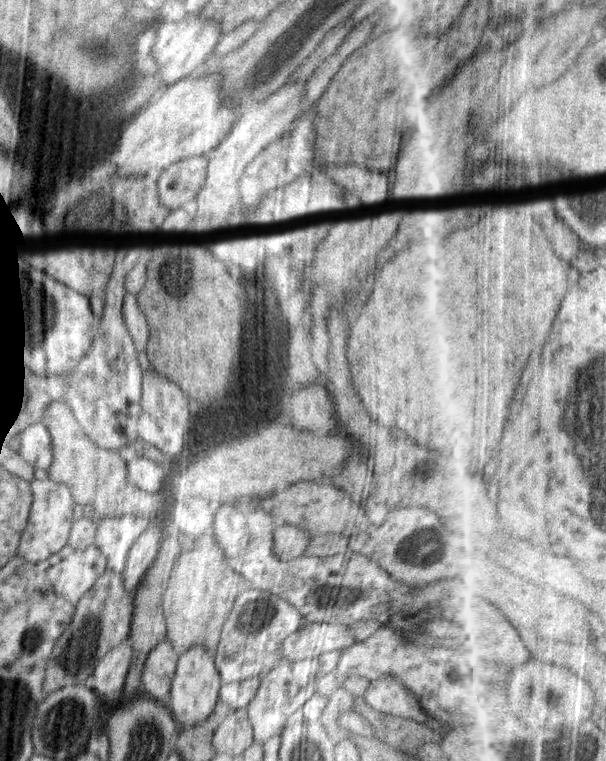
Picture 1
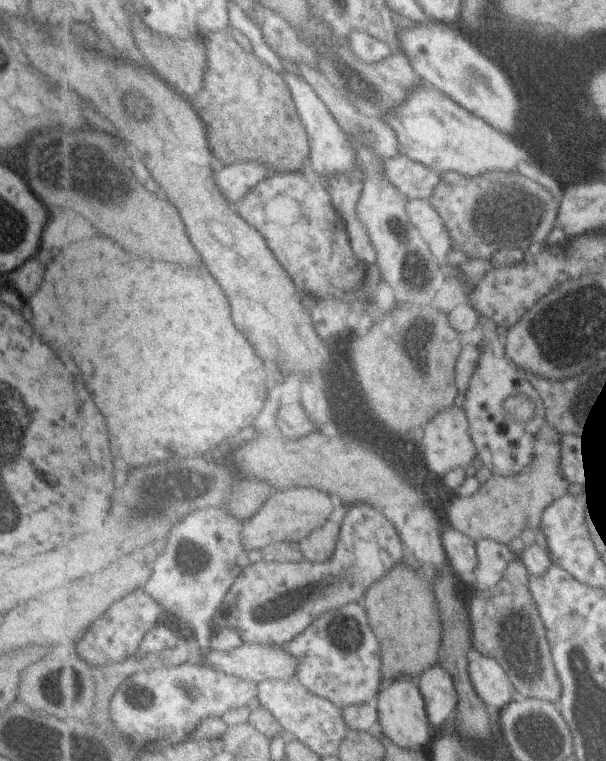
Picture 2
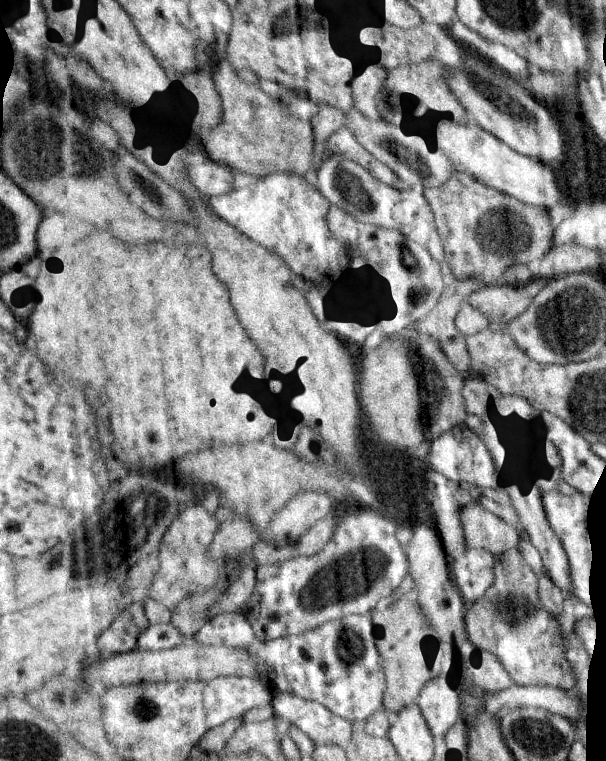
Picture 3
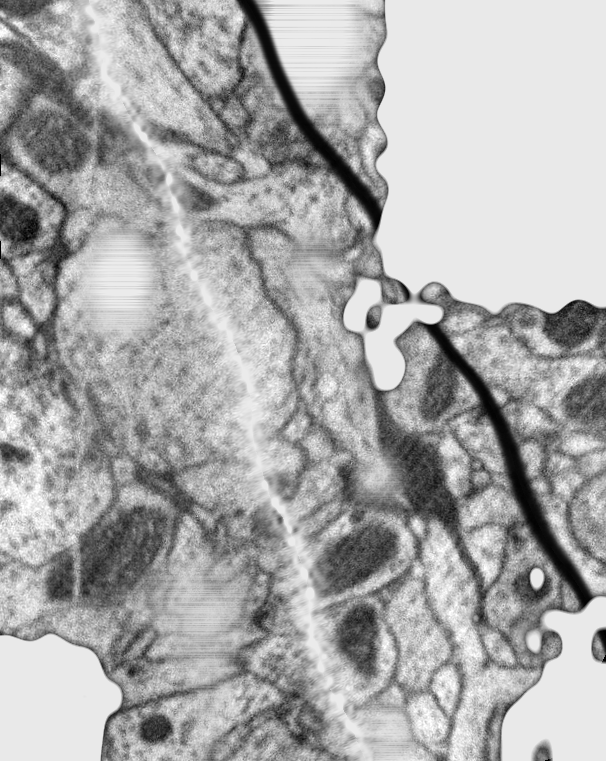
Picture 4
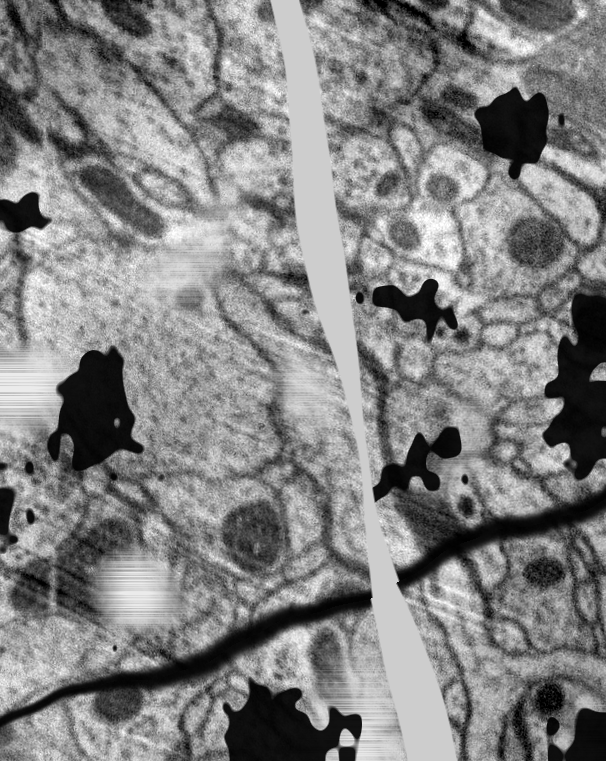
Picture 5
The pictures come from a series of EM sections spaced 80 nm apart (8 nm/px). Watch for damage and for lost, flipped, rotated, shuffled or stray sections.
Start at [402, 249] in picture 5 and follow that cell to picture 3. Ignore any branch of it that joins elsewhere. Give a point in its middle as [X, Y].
[346, 183]

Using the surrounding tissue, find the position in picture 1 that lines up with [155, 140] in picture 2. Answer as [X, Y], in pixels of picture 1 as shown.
[451, 162]

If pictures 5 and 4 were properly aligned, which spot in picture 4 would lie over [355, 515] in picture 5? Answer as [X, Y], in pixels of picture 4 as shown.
[363, 470]

